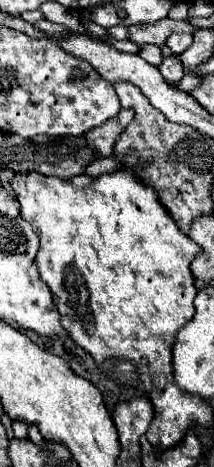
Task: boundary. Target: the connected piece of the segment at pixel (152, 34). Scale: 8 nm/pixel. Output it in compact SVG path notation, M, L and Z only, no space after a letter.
M159 20L155 24L135 24L129 28L129 40L133 44L137 44L137 48L141 50L147 44L155 44L155 46L163 46L167 36L173 32L195 32L197 28L193 28L187 20Z

